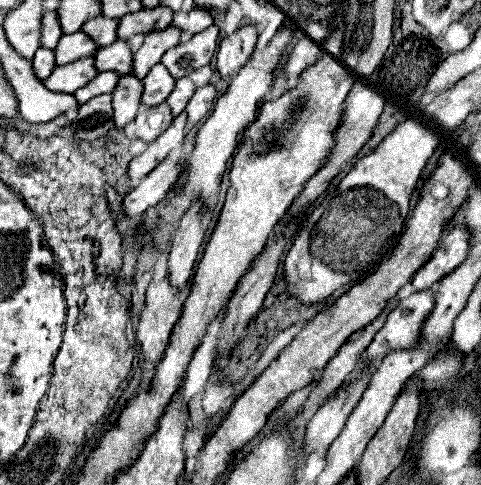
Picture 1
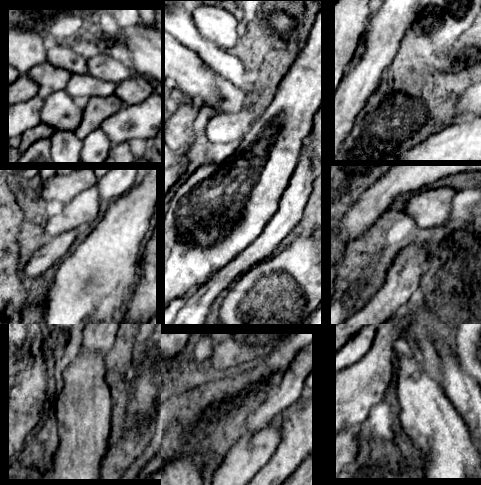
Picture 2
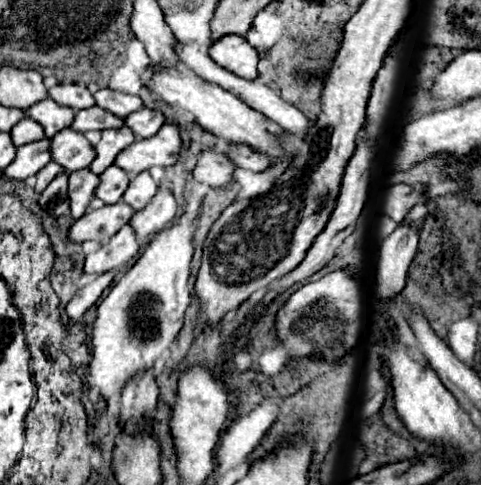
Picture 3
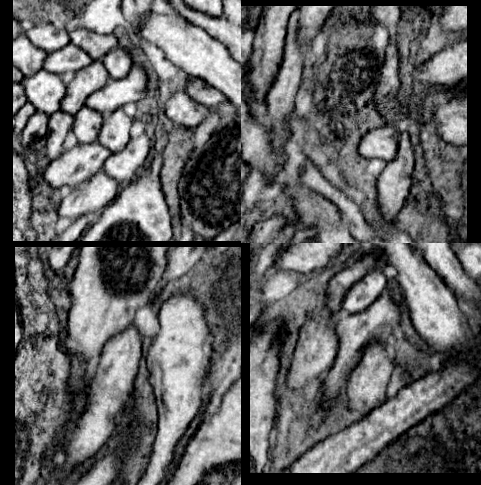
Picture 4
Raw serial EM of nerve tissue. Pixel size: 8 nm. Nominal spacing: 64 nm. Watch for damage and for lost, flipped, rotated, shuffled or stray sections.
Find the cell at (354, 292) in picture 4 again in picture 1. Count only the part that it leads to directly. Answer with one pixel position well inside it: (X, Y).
(453, 251)

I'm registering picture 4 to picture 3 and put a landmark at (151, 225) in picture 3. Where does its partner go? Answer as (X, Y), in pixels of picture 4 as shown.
(128, 161)

